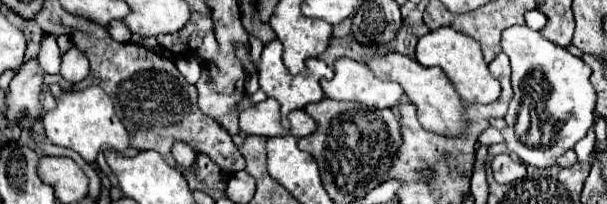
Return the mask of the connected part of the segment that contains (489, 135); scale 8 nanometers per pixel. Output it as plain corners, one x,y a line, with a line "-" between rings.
487,128
487,130
479,136
479,144
491,146
491,144
497,144
497,142
503,142
503,136
501,136
501,132
495,130
495,128

